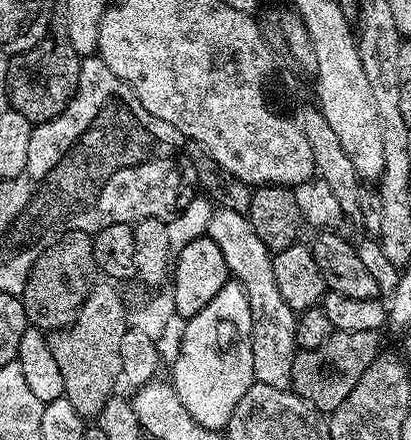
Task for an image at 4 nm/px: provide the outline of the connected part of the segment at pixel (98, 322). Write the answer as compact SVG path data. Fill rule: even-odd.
M101 280L94 285L93 291L79 308L77 318L64 330L55 330L48 335L49 347L63 372L65 397L71 400L75 412L86 420L100 419L103 404L114 397L113 390L122 381L119 364L119 344L123 341L125 322L125 302L116 290L116 285Z

